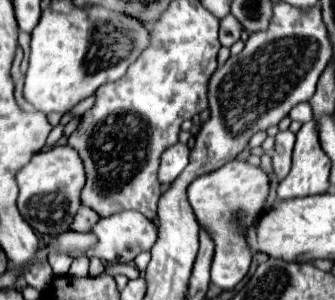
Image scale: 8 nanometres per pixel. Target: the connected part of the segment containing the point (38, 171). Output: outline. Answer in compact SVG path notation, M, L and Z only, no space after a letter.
M54 146L34 154L32 160L16 174L16 184L20 188L18 210L22 218L40 234L56 236L58 232L64 232L80 208L80 190L84 180L82 160L70 146Z

